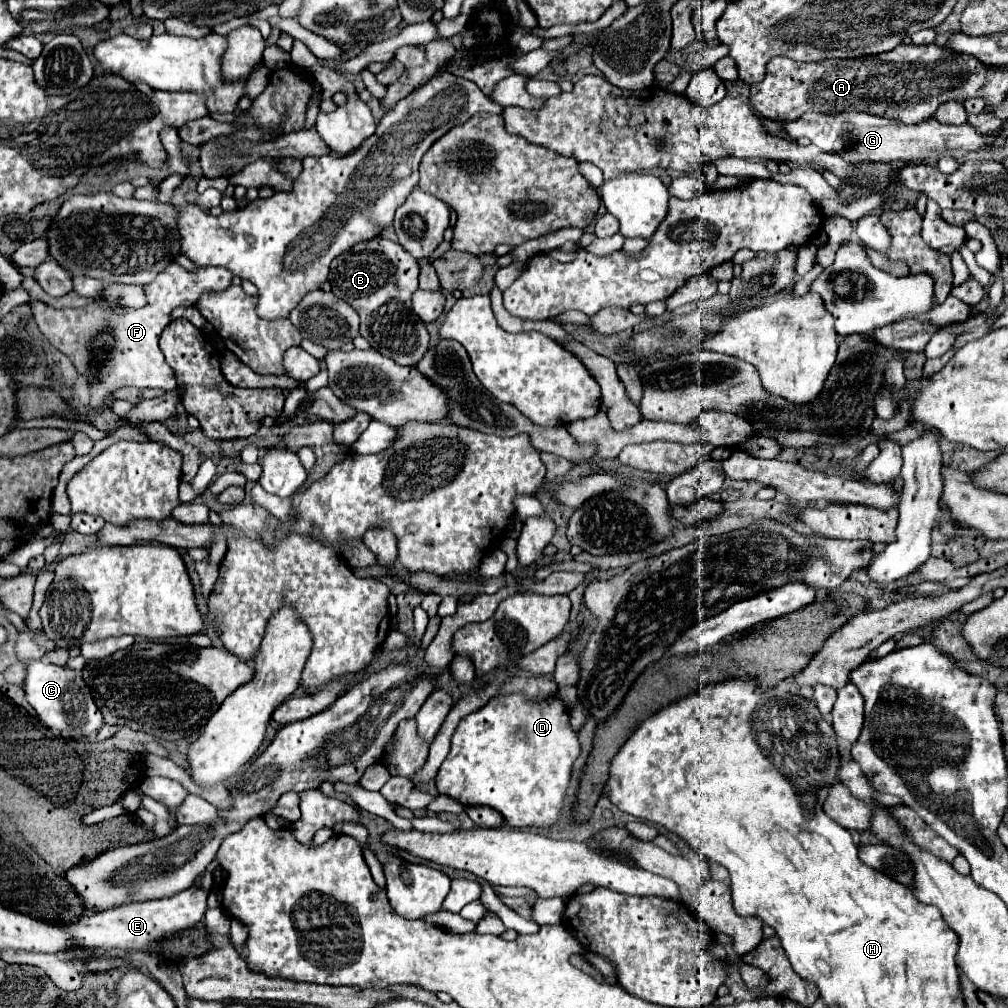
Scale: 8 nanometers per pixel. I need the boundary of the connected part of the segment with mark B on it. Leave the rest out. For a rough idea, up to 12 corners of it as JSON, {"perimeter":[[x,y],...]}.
{"perimeter":[[385,237],[331,263],[361,335],[415,365],[429,333],[411,311],[419,263]]}

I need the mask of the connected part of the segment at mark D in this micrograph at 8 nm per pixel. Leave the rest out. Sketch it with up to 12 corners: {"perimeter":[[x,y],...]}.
{"perimeter":[[553,695],[463,717],[437,791],[553,827],[581,753]]}

